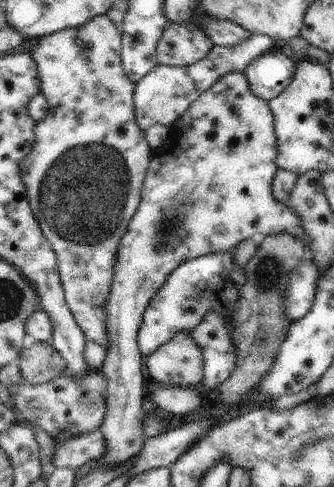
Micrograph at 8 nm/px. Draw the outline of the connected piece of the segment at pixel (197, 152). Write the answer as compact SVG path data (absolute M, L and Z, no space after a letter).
M230 73L221 78L216 84L210 87L209 91L202 93L189 107L184 114L172 124L169 128L169 135L164 140L161 147L153 150L153 157L149 164L143 187L141 190L141 201L137 206L132 220L127 226L126 232L120 241L118 247L117 263L115 273L111 284L111 296L107 300L104 310L107 312L107 335L109 338L109 347L106 349L106 358L101 371L107 378L107 413L99 428L104 435L106 446L104 454L97 460L98 468L116 467L121 463L128 463L140 454L145 443L145 432L143 431L143 417L146 414L147 402L146 378L142 374L142 356L137 343L138 329L143 321L143 314L150 302L150 299L158 292L166 277L176 270L181 264L192 259L203 257L214 253L225 253L232 251L242 240L247 238L262 238L269 234L278 234L279 232L289 232L291 235L303 240L303 230L301 227L300 216L288 205L278 202L273 196L272 181L278 165L275 161L277 155L277 140L275 137L273 114L268 106L268 102L254 96L250 90L246 75L244 73Z

